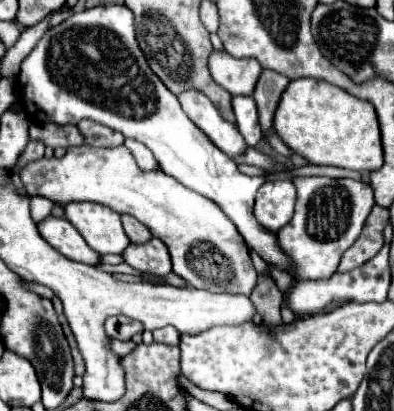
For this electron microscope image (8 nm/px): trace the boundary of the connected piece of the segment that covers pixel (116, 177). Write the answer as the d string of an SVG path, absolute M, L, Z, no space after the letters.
M71 146L63 158L29 162L21 170L21 180L29 196L45 196L59 204L89 200L105 204L119 214L135 216L155 238L165 242L173 260L173 272L193 288L249 296L257 282L247 244L225 212L213 200L191 192L163 170L143 172L125 146Z

